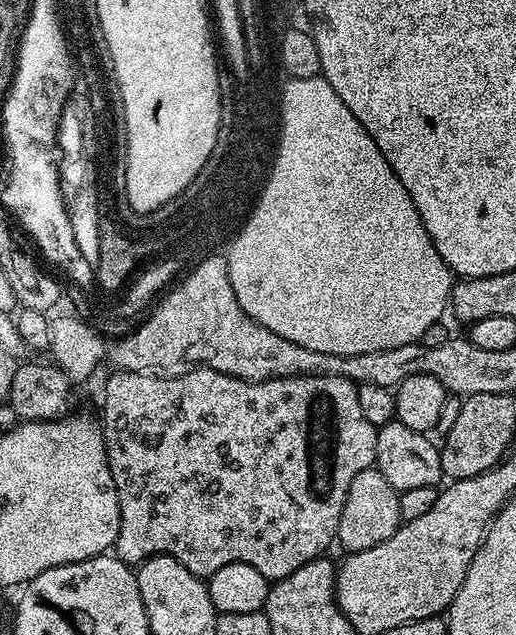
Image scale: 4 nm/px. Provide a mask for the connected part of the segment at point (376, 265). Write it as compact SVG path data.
M319 76L293 78L289 86L285 94L288 108L286 134L282 137L282 158L278 158L274 182L270 182L270 190L266 190L266 198L262 198L262 206L258 206L258 214L254 214L254 220L250 226L246 226L246 233L242 234L234 247L235 261L231 263L233 277L230 283L232 292L236 292L236 300L240 300L240 308L244 308L252 320L276 332L276 336L284 336L284 340L292 340L292 344L300 344L300 348L312 348L312 352L328 352L332 356L360 356L360 352L384 352L388 348L404 348L413 342L420 343L421 336L432 324L443 321L456 276L448 264L440 260L440 252L436 252L436 244L432 244L420 220L420 212L416 212L412 196L408 196L408 188L400 184L396 172L392 172L388 160L384 160L380 148L376 148L376 140L372 140L364 124L360 124L360 120L348 112L348 107L344 105L344 100L340 100L340 96L336 96L332 84Z

